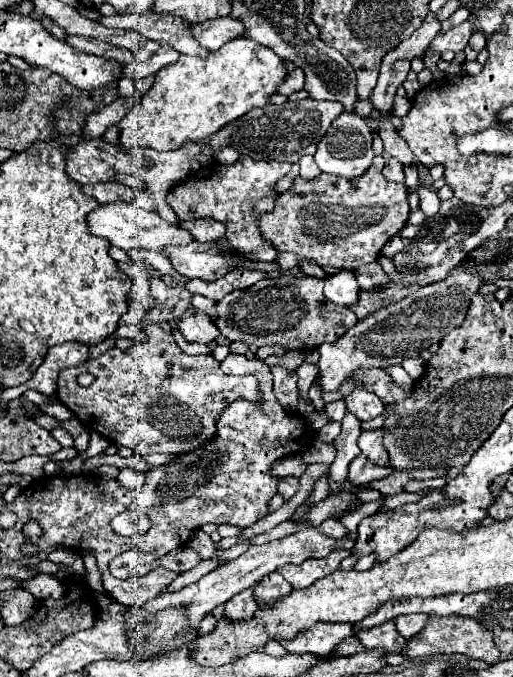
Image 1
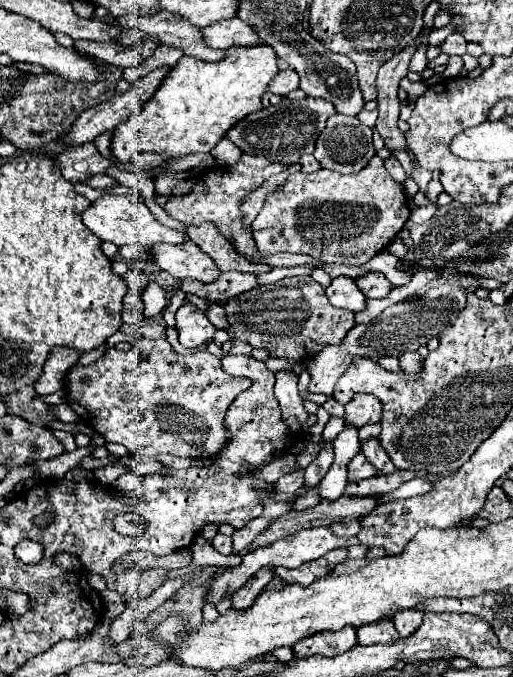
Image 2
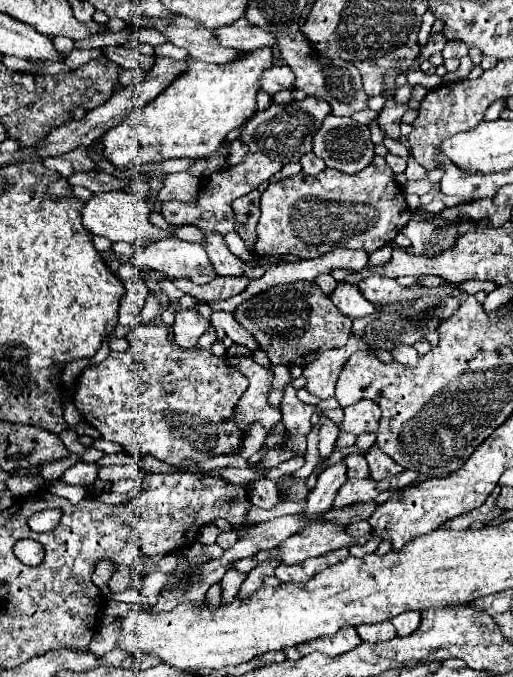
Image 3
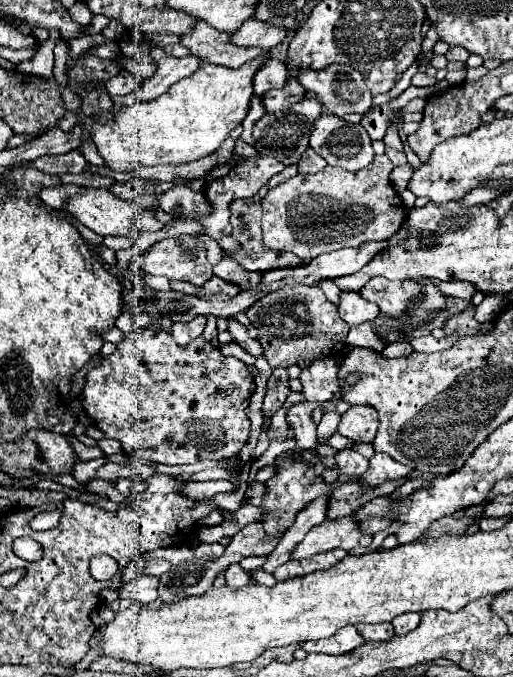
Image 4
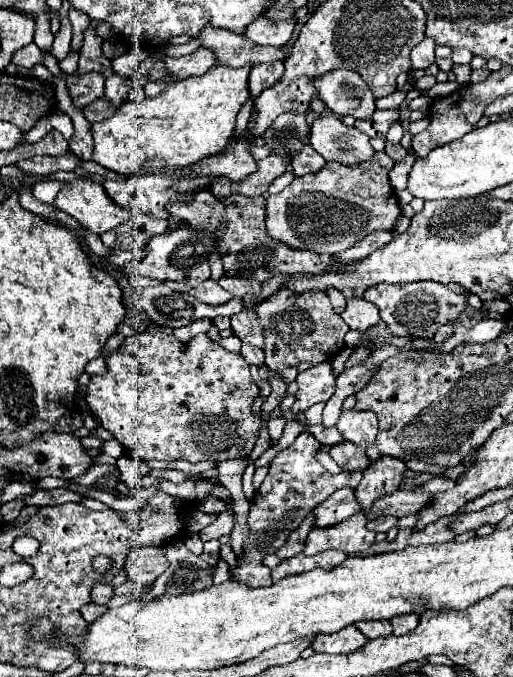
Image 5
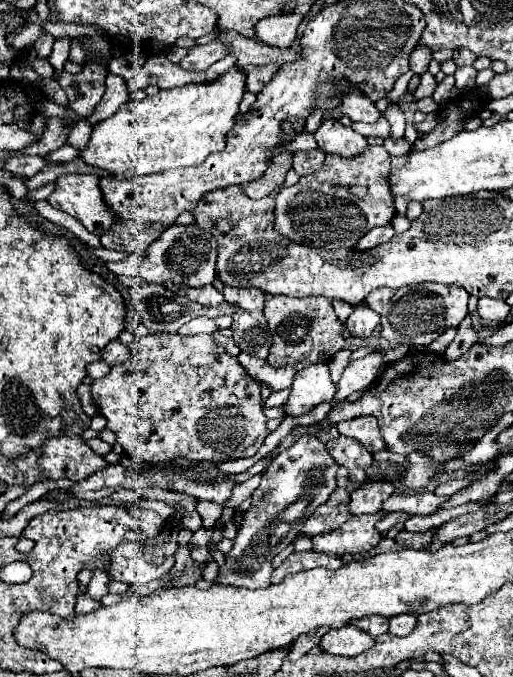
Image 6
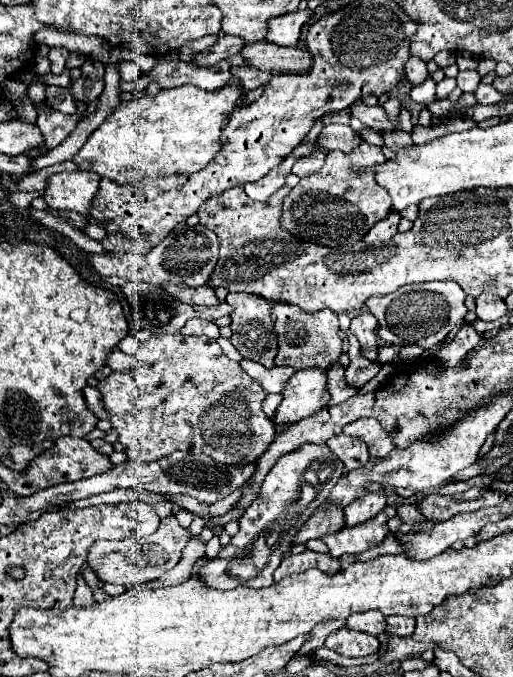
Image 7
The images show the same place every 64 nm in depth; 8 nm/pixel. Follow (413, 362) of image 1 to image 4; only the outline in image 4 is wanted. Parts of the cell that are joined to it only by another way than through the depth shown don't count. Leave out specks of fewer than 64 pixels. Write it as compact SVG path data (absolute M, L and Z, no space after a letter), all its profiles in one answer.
M390 342L384 346L382 350L384 356L390 356L390 358L400 358L400 356L410 356L412 354L412 346L408 342Z

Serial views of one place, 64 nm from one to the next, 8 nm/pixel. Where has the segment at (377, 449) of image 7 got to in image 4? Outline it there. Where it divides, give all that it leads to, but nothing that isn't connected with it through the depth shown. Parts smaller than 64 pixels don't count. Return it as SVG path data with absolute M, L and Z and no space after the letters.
M350 406L348 412L342 414L338 432L352 440L354 444L372 444L378 430L378 416L374 408L368 406Z

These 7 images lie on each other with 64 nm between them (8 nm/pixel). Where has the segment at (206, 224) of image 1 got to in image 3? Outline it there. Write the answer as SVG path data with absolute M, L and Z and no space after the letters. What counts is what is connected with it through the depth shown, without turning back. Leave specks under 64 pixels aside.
M206 236L204 250L210 256L210 262L214 264L214 270L218 276L248 276L250 280L256 280L264 274L264 268L252 268L240 258L236 258L224 244L222 236Z

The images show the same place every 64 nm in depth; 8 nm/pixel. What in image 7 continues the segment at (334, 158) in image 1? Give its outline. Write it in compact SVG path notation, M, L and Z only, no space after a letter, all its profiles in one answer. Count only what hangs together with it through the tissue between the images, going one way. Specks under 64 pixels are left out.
M328 124L322 128L318 136L318 146L324 150L342 150L352 152L362 142L358 132L354 132L350 126L344 124Z

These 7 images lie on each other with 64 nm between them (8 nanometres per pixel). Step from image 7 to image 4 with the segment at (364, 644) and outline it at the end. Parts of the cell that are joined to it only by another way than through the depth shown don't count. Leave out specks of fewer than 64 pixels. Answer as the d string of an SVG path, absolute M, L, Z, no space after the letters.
M344 626L336 636L322 638L322 640L310 640L304 642L302 648L306 652L322 652L322 654L346 654L362 646L366 640L360 636L360 632L354 626Z

